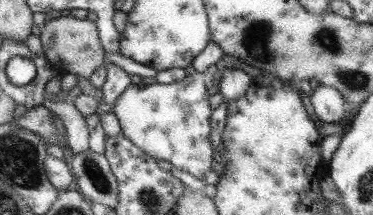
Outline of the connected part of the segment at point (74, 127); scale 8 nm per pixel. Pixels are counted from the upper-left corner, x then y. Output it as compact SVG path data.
M45 101L45 106L59 116L67 132L66 149L70 155L89 151L89 130L85 117L76 109L71 101Z

